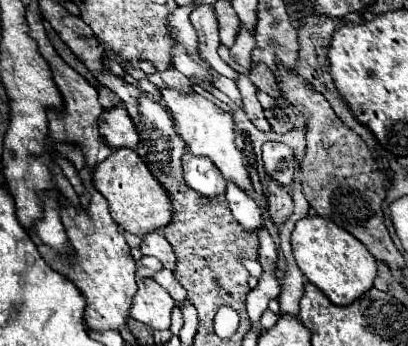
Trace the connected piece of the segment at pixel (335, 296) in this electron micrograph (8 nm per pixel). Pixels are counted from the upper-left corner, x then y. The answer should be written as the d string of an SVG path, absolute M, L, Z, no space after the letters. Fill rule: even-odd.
M303 217L297 221L291 235L291 247L301 273L311 283L315 283L315 287L319 287L335 305L351 305L357 297L373 287L373 279L377 277L375 257L351 233L343 231L329 219Z

